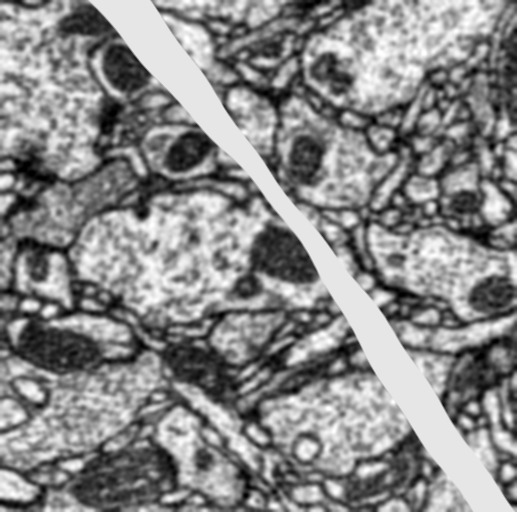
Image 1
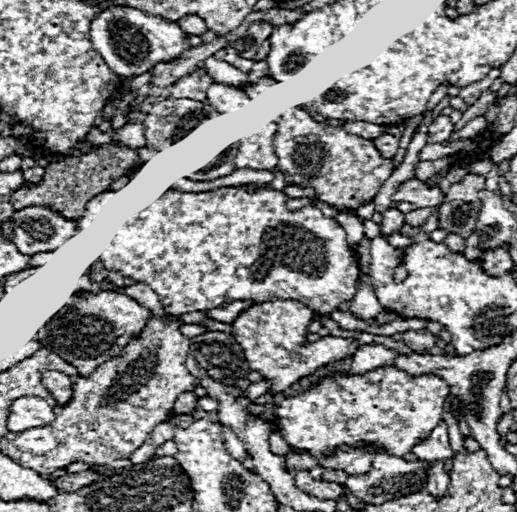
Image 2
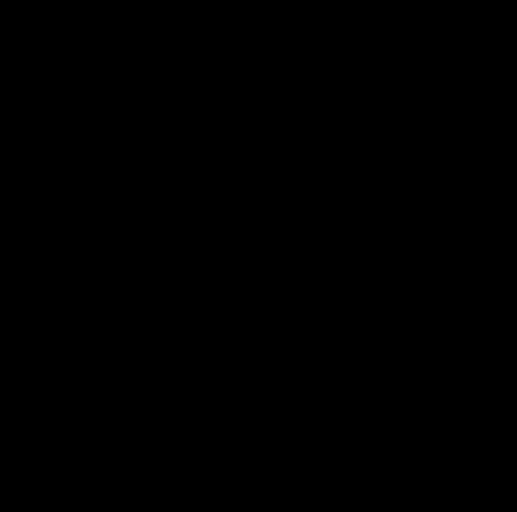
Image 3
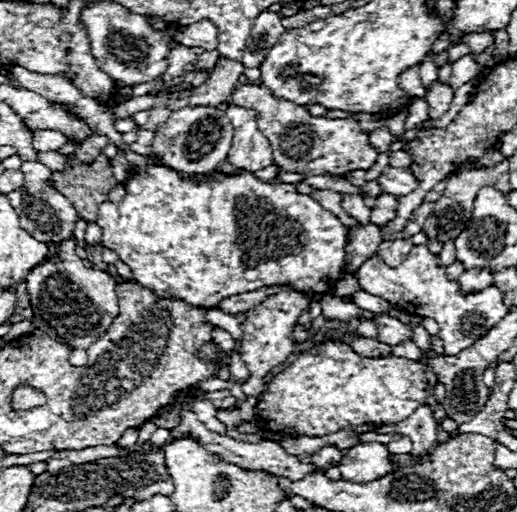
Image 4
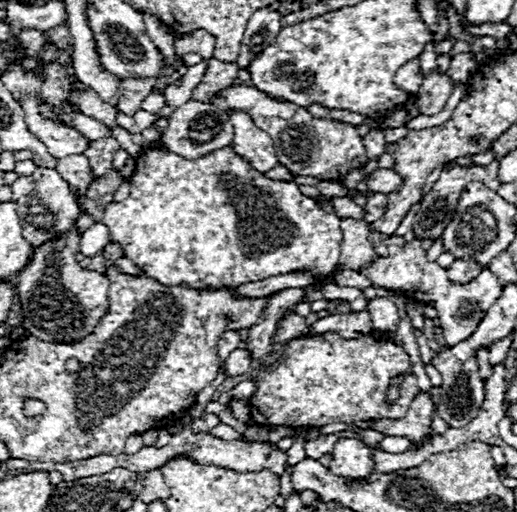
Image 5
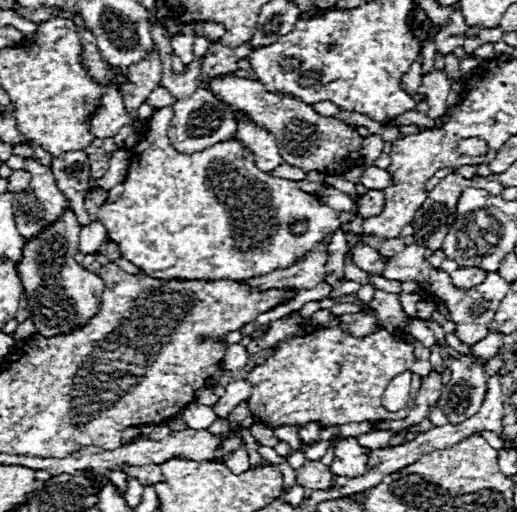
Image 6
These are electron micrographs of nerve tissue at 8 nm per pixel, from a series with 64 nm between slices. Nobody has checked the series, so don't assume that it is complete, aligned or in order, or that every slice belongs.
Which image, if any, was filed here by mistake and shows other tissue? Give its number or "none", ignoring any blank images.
none

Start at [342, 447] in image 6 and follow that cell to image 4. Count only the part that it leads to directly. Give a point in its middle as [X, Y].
[368, 462]

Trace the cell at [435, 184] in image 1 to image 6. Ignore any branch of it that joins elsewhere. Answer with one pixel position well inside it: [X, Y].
[375, 179]

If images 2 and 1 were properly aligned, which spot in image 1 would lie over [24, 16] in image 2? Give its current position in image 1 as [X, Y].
[24, 45]

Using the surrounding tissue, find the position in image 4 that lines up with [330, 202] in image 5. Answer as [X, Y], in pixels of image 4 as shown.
[330, 196]

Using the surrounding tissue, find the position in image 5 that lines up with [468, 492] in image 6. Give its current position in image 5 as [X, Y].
[468, 499]

